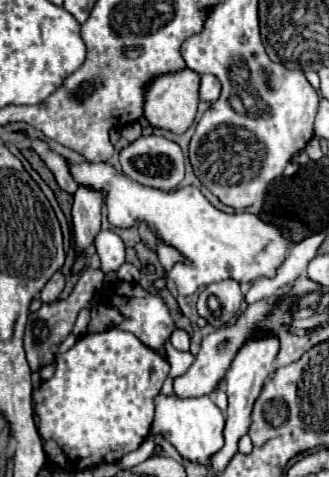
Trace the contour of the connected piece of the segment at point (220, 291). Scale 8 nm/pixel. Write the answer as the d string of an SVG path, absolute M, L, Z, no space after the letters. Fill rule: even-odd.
M223 280L223 282L215 282L215 284L207 286L199 294L197 310L199 310L199 316L203 316L209 324L219 328L219 326L225 326L227 322L231 322L239 314L241 302L243 302L243 294L239 290L239 284L235 280ZM211 294L217 296L219 302L221 302L221 316L213 316L211 310L207 308L207 298Z

